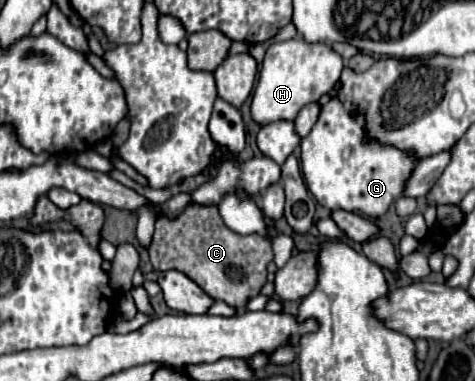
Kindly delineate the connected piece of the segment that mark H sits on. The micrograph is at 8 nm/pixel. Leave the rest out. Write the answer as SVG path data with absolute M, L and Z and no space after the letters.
M299 35L289 41L271 43L259 69L257 89L253 91L251 115L255 123L265 125L281 119L293 121L301 107L319 101L319 97L333 87L333 83L341 77L341 71L341 55L333 51L333 47L327 43L307 43Z

